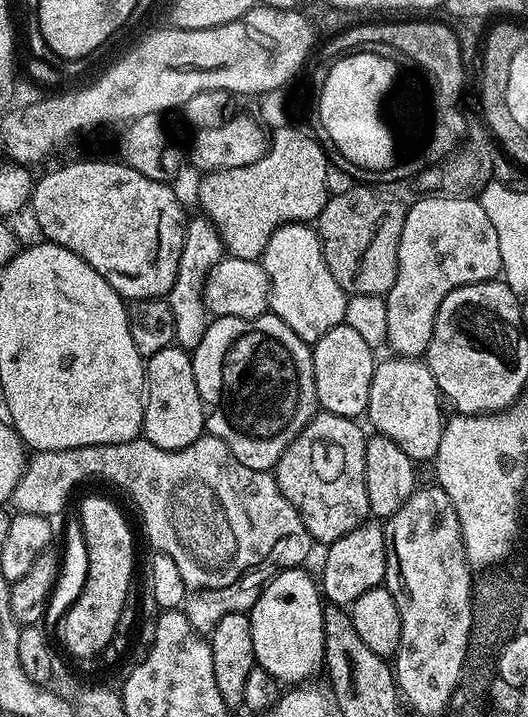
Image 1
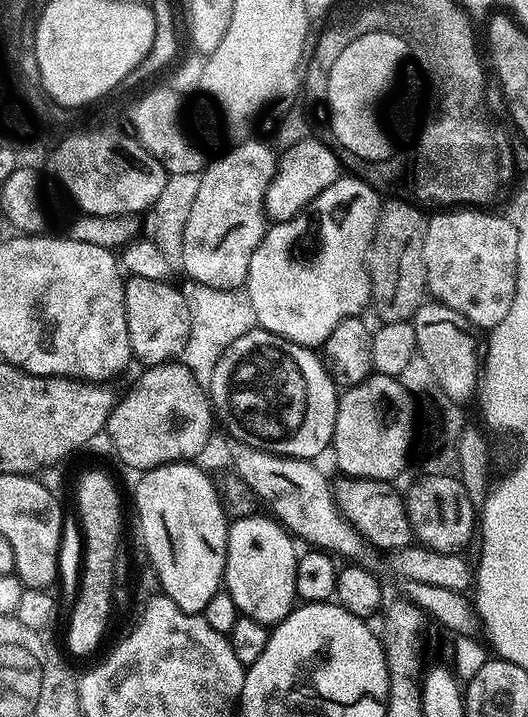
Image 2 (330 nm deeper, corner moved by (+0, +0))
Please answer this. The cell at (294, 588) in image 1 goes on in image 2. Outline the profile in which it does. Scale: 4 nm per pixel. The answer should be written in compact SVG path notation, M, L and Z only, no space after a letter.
M271 515L244 516L228 525L228 553L224 567L223 587L234 598L237 613L258 622L275 626L292 613L297 603L297 545L283 524Z

